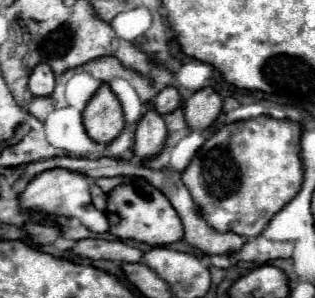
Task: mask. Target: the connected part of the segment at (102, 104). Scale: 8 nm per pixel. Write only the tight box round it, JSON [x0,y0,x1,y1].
[82,85,126,143]

